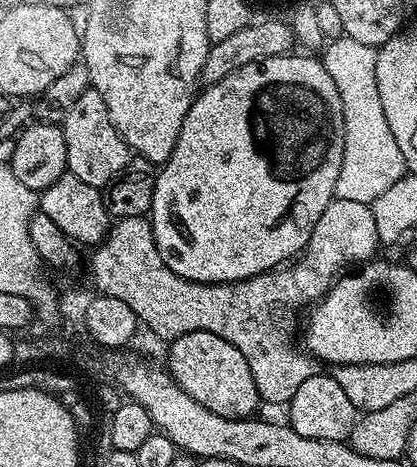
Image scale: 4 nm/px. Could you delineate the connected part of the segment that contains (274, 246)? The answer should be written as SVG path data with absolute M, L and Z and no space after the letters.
M306 53L294 54L264 57L264 61L252 61L252 65L236 69L236 73L228 73L224 81L209 84L188 109L180 137L176 137L176 149L172 149L172 153L154 176L154 192L148 216L156 249L164 265L168 265L168 269L172 269L172 273L180 278L197 283L235 283L283 266L305 251L312 237L312 229L316 221L320 221L320 213L324 213L324 209L328 209L334 199L336 177L340 177L340 165L344 157L344 108L336 83L328 75L323 60Z

